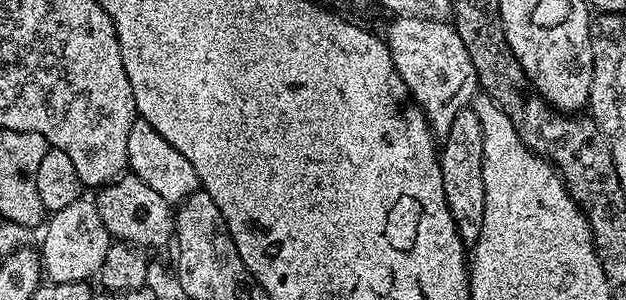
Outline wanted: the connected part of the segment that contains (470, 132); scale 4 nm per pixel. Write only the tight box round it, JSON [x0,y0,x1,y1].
[438,106,485,245]

